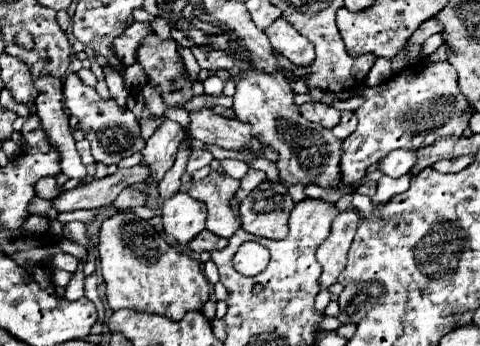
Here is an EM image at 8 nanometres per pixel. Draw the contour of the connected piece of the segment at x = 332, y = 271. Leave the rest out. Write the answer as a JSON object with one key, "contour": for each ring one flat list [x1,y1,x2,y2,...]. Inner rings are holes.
{"contour":[[343,210,331,224,331,234,327,240,317,248,317,262,323,266,323,274,319,278,321,288,329,288,337,282,337,276,345,268,347,250,353,242,353,236,359,226,357,210]]}

